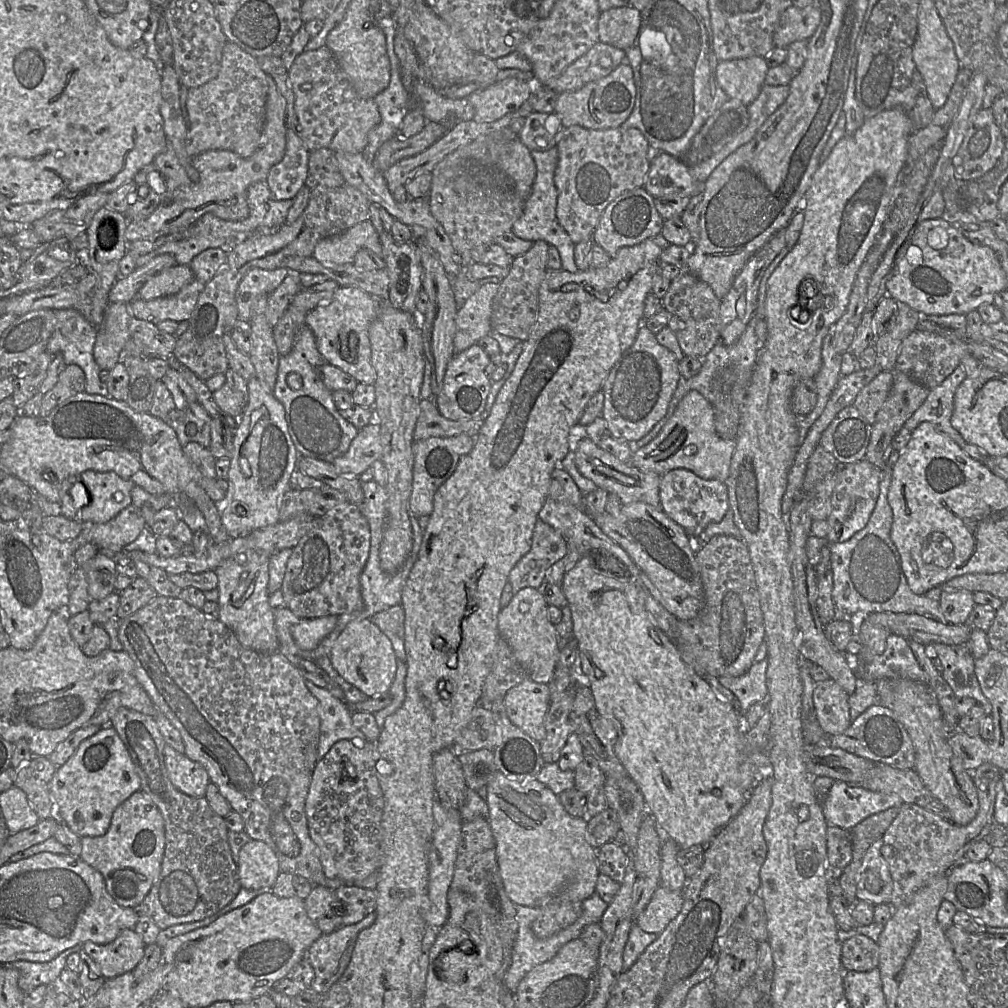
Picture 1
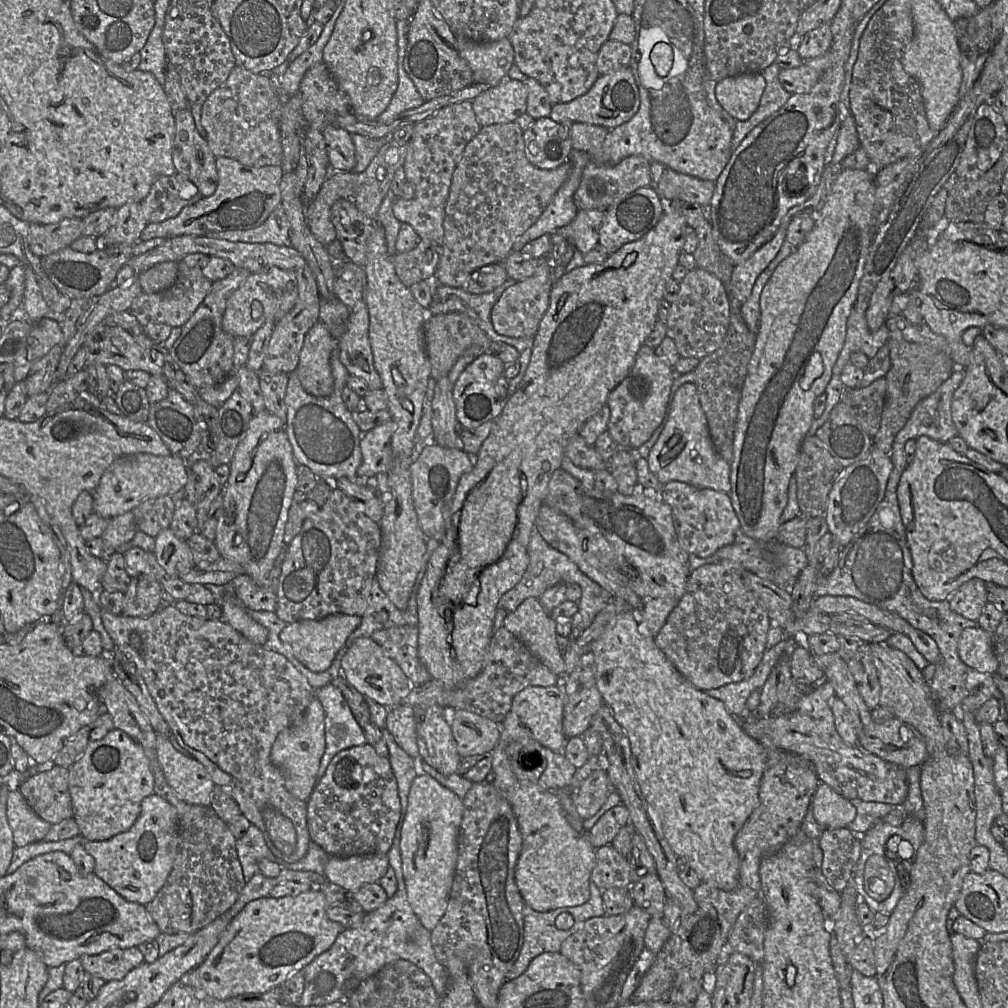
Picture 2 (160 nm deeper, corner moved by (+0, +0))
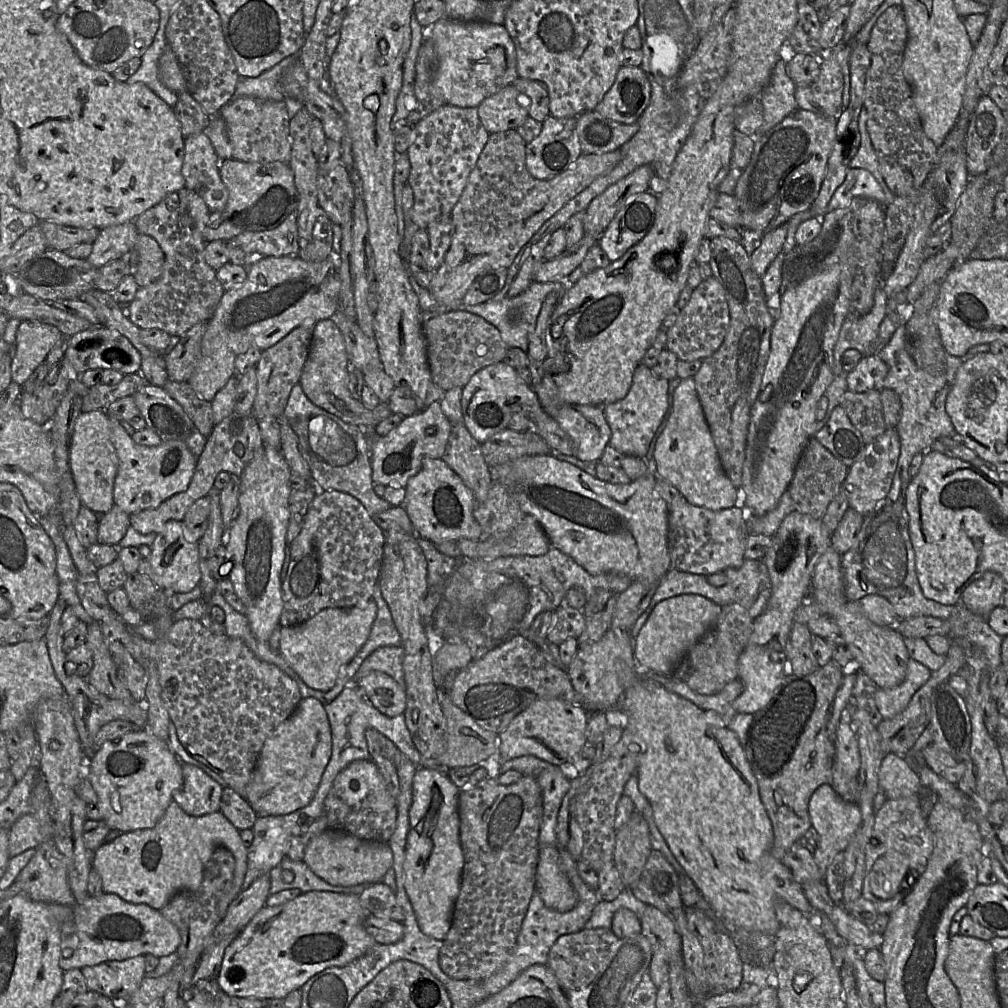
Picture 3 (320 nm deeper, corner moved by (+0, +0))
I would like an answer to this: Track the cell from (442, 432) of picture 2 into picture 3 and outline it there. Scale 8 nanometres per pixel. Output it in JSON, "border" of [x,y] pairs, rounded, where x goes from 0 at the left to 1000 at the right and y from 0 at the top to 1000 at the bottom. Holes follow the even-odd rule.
{"border":[[[447,420],[447,429],[438,454],[468,487],[473,499],[480,498],[487,473],[477,440],[466,431],[460,420]]]}

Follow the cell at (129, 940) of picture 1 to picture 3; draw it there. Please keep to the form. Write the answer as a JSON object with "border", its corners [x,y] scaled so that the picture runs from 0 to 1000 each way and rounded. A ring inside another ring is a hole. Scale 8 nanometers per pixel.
{"border":[[[143,947],[125,952],[110,952],[80,961],[87,983],[104,987],[113,993],[125,993],[144,969]]]}

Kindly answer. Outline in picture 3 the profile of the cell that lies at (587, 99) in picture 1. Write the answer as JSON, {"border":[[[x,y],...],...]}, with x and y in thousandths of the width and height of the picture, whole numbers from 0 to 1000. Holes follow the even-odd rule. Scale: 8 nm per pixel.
{"border":[[[616,65],[610,81],[589,110],[608,120],[627,123],[644,103],[646,83],[635,65]]]}

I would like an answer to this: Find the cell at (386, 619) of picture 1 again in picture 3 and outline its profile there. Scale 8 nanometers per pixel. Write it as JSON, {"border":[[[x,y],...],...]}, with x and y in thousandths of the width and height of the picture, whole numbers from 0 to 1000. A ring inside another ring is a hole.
{"border":[[[381,641],[370,646],[358,659],[349,678],[370,666],[388,671],[403,686],[400,666],[401,643],[399,641]]]}

